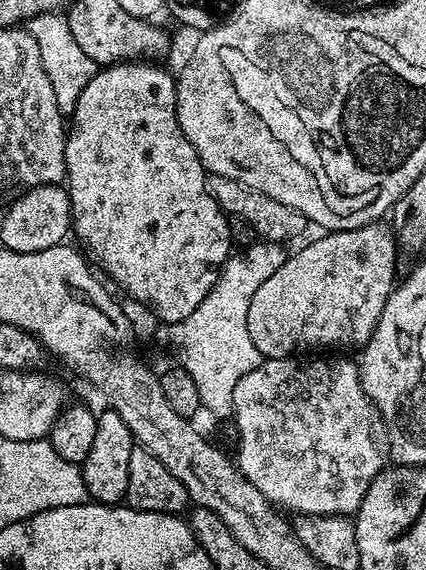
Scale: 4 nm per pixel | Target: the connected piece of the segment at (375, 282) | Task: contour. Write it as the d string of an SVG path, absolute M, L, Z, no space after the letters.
M373 222L359 228L334 230L322 234L321 238L307 244L301 248L297 253L291 253L280 265L279 270L275 271L269 279L266 280L255 291L254 298L249 303L249 311L247 311L247 329L250 338L261 354L262 358L269 360L271 358L283 358L300 354L299 351L307 351L309 349L317 349L313 351L325 351L327 347L361 347L366 346L374 329L377 326L379 315L382 314L382 309L385 306L386 299L392 293L395 287L395 265L397 257L399 258L399 250L397 242L394 239L392 228L384 222Z

